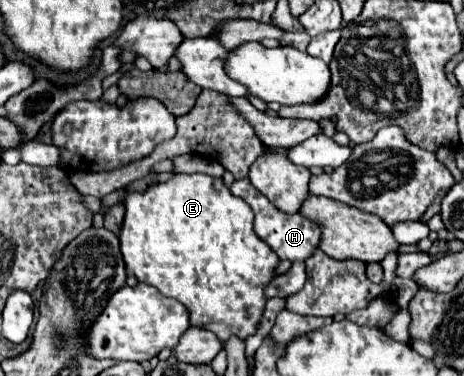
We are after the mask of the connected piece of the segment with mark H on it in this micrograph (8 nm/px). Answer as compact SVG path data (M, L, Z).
M239 179L231 185L231 193L241 197L255 213L255 233L281 257L281 259L289 259L289 261L305 261L307 257L311 257L315 253L315 249L319 247L321 241L321 229L315 221L303 217L301 213L289 215L279 211L273 203L269 203L269 199L257 191L249 179Z

